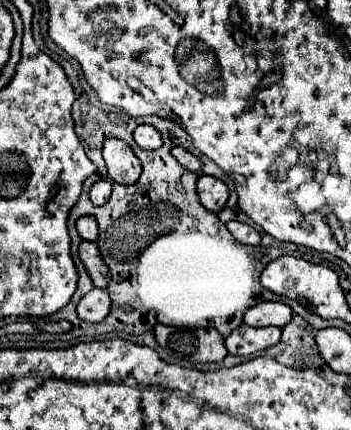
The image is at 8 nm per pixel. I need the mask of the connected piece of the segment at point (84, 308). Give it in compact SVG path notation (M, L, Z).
M93 288L89 294L85 294L77 306L79 318L93 324L105 320L109 312L111 312L111 298L107 290L101 290L101 288Z

